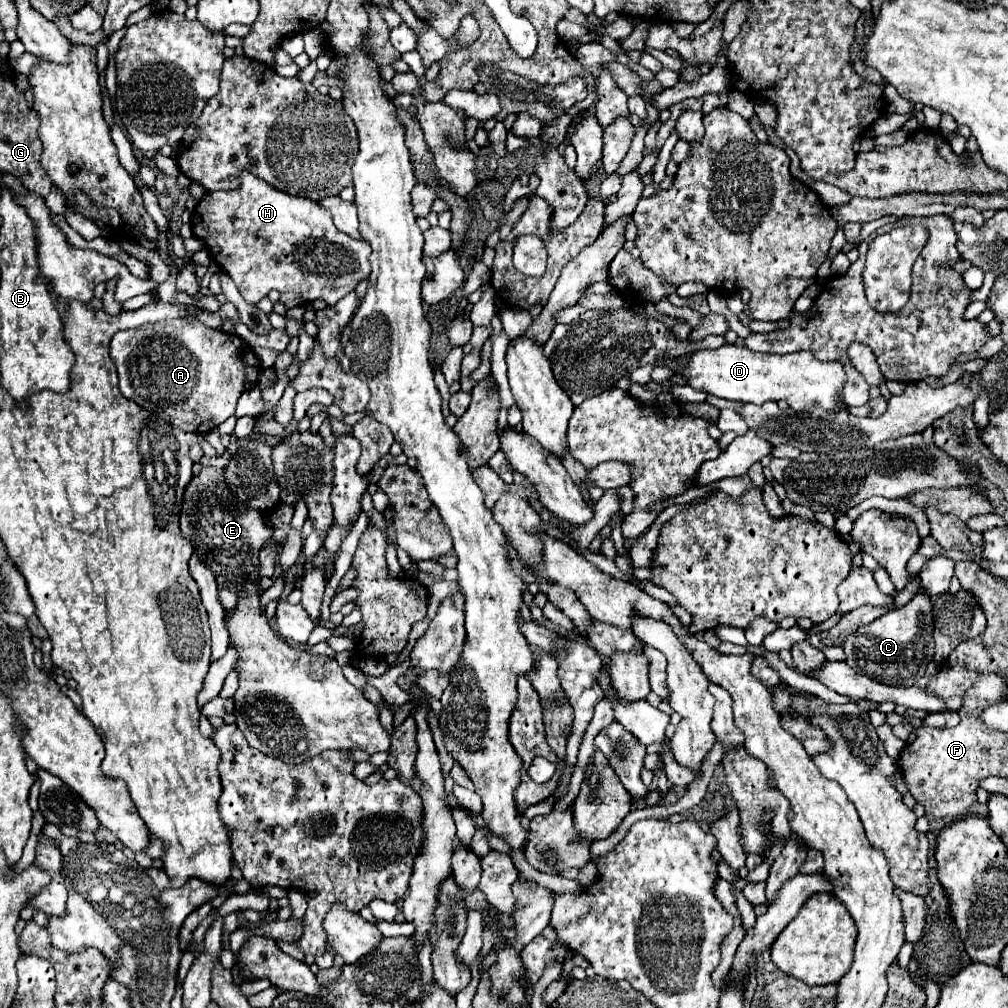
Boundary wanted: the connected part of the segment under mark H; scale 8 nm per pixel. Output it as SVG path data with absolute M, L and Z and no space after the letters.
M247 171L241 173L239 189L207 193L197 203L191 225L193 233L209 247L219 269L231 275L243 299L251 305L257 305L271 289L281 291L281 301L287 307L307 305L321 297L329 305L335 305L347 293L351 293L359 281L369 277L369 243L337 231L329 211L321 209L319 203L281 193Z

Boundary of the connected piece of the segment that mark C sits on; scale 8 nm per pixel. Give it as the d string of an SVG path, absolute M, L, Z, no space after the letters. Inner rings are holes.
M915 595L907 605L887 611L869 625L861 625L853 635L847 637L843 645L847 653L847 665L883 685L915 685L917 679L925 675L925 669L933 659L935 643L931 607L933 603L925 595Z

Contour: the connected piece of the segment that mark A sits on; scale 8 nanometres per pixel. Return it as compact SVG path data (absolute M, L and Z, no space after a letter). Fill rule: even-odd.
M187 319L147 323L137 329L117 331L111 341L111 359L117 367L119 389L125 399L135 401L151 413L167 415L173 427L189 433L207 433L229 419L235 413L241 393L251 391L259 383L263 371L253 347L249 347L241 337L209 329L203 323L191 323Z

